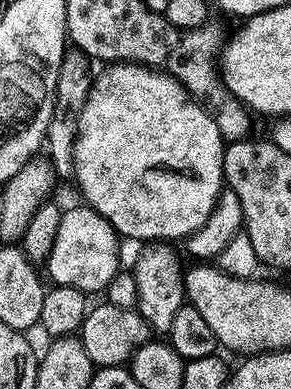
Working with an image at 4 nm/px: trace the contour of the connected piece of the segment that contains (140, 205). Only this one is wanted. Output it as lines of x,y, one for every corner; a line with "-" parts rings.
117,62
103,67
104,70
95,75
92,87
89,90
89,98
82,108
80,119
78,120
77,138
73,146
73,168
74,181
80,185
84,192
83,201
96,210
102,217
108,219
108,223
114,227
117,235
121,239
141,238
141,243
147,244
157,240
183,240
192,234
202,224
206,224
206,216
210,212
222,187
224,180
224,138
218,132
218,124
214,124
212,115
188,93
183,84
171,74
160,68
151,66
141,66
139,62

